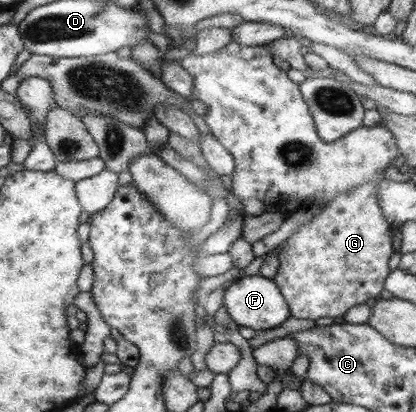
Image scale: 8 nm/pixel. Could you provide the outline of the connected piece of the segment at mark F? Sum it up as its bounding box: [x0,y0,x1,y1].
[223,275,291,331]

